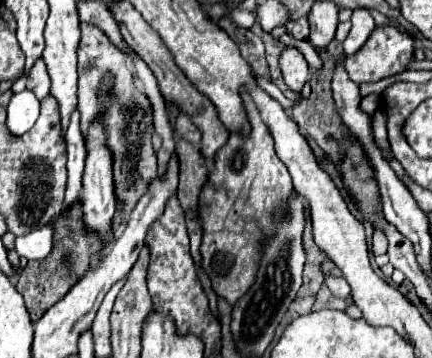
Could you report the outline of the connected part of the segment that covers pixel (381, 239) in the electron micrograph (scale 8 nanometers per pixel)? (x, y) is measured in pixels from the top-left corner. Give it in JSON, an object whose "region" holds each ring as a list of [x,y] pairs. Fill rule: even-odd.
{"region":[[[383,231],[373,233],[373,255],[383,255],[387,253],[387,237]]]}

